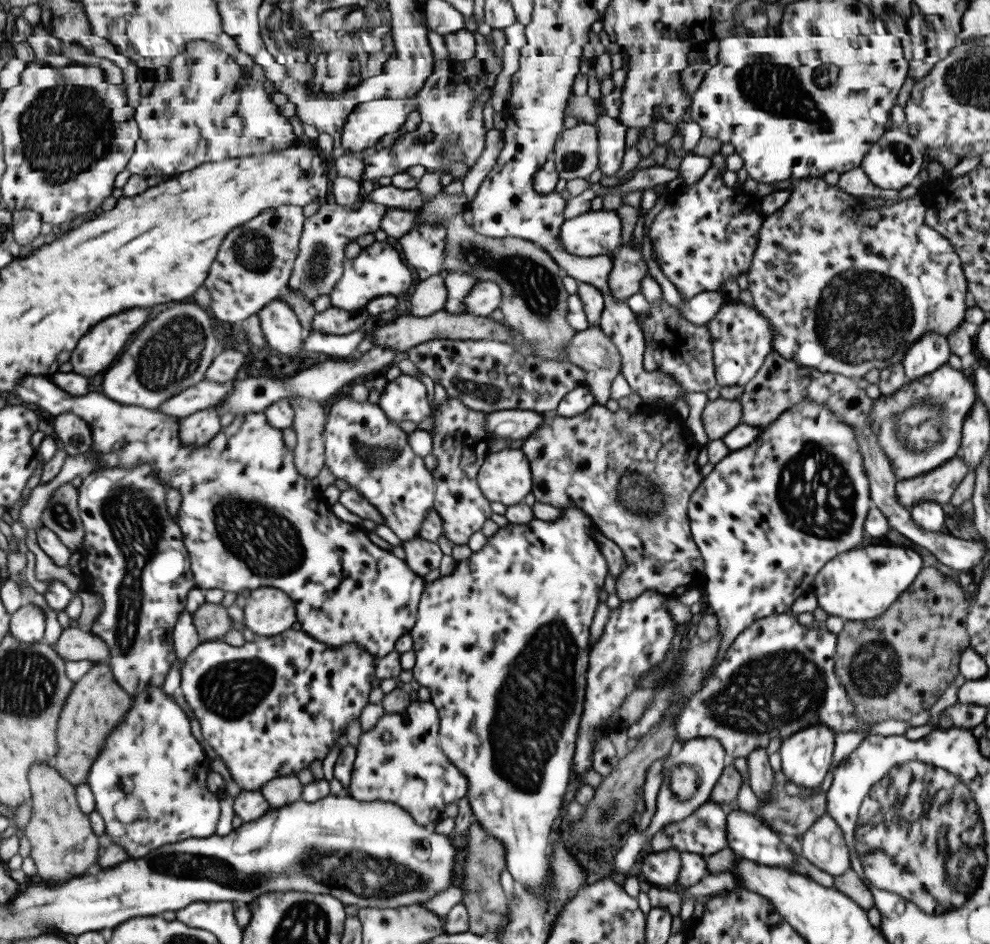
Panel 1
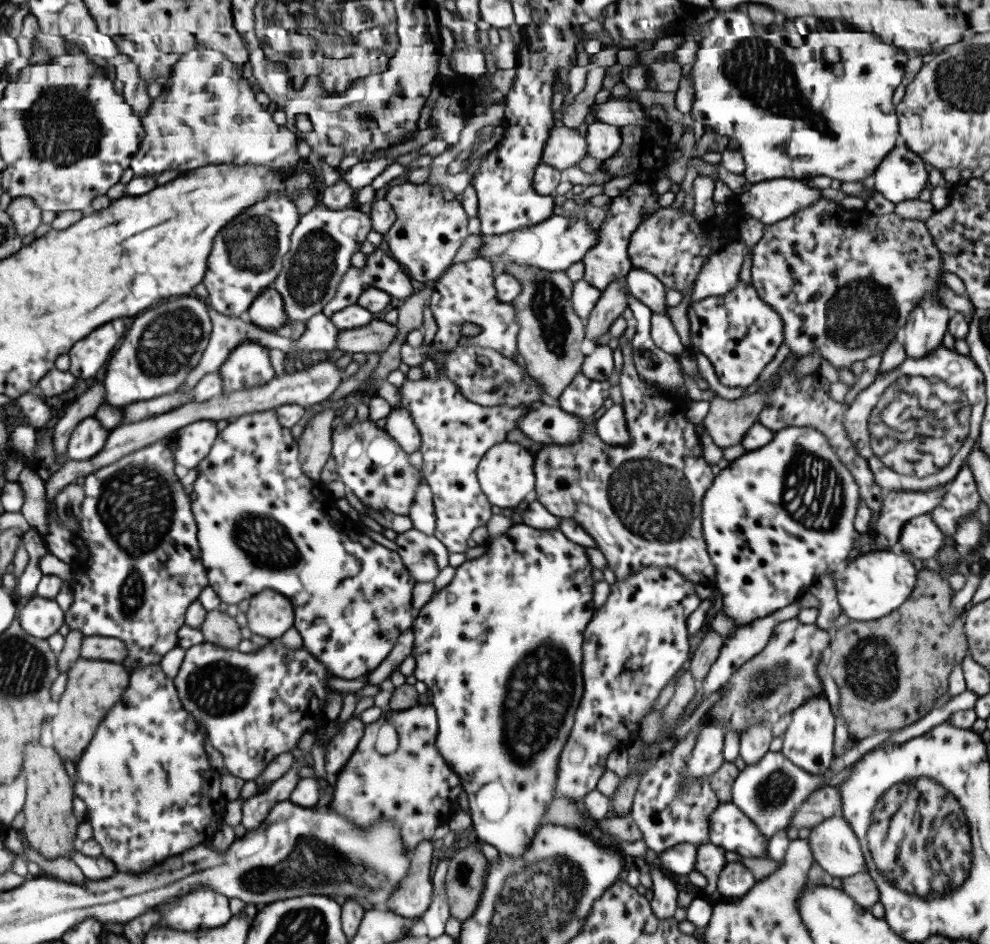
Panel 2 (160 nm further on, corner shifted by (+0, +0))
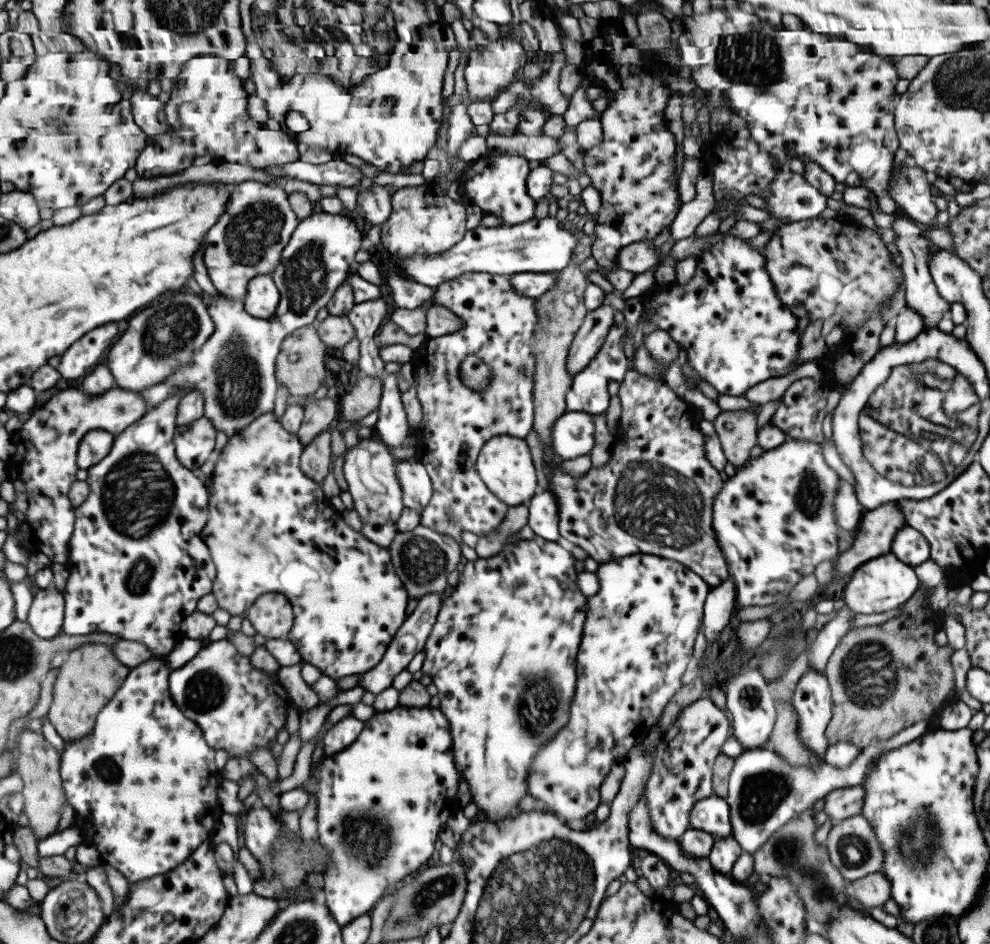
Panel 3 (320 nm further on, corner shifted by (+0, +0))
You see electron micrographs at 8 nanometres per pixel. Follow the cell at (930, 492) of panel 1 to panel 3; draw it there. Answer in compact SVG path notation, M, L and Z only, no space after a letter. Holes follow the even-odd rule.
M887 501L873 510L865 511L850 547L839 553L832 563L836 578L841 581L841 576L850 575L864 561L889 553L893 537L904 525L896 501Z

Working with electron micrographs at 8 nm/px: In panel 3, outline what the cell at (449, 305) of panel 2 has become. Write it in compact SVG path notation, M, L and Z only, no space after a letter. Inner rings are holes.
M464 272L460 274L457 278L452 278L447 282L442 282L441 284L434 287L432 298L430 299L433 305L444 306L449 309L453 314L459 317L459 320L463 322L462 327L457 331L448 333L442 336L425 337L420 338L420 343L417 348L412 349L410 356L410 363L413 366L413 372L417 376L417 388L416 398L419 401L422 410L422 417L419 421L417 429L414 431L415 445L414 445L414 457L417 462L421 463L432 482L432 495L427 502L426 506L420 512L420 524L426 526L427 528L433 529L435 532L441 533L442 535L449 535L454 541L462 544L459 535L461 532L473 532L478 537L489 536L494 530L499 528L499 524L506 515L506 510L508 506L500 501L489 489L485 486L485 483L479 478L479 475L475 470L475 460L479 454L480 448L487 442L489 438L497 435L509 435L510 437L523 439L527 436L527 432L532 429L532 416L534 413L532 391L533 389L533 378L534 372L536 372L536 358L530 349L530 342L532 342L532 332L536 330L536 324L538 324L538 316L536 315L536 310L534 307L534 300L532 298L526 297L525 295L520 295L516 293L516 290L511 286L510 275L502 274L487 274L485 272ZM466 356L476 356L478 360L482 360L483 364L488 366L490 370L489 386L485 390L469 390L467 386L461 384L460 378L460 364L461 361Z

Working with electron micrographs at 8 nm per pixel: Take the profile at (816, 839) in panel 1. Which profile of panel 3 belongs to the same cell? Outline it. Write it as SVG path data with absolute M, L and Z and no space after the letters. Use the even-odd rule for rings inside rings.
M861 815L833 822L824 845L831 866L835 866L839 874L849 882L863 878L868 874L879 873L883 867L884 850L874 833L873 827Z

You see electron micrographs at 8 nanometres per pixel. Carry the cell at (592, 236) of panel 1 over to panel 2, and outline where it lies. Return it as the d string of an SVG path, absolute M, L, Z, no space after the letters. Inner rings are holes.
M551 215L536 225L495 236L482 236L479 257L490 263L493 269L501 268L505 262L514 262L541 270L564 271L574 262L579 262L593 246L597 246L597 231L591 230L584 219L571 220Z

